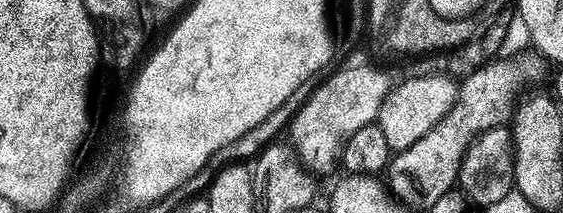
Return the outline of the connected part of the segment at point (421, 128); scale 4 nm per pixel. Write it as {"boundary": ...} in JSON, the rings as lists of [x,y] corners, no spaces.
{"boundary":[[[451,75],[401,79],[397,88],[396,85],[389,87],[388,96],[382,102],[380,113],[375,118],[389,149],[401,152],[406,150],[406,146],[414,146],[414,142],[418,142],[422,134],[434,130],[434,126],[442,122],[442,118],[456,101],[458,84],[452,79]]]}

